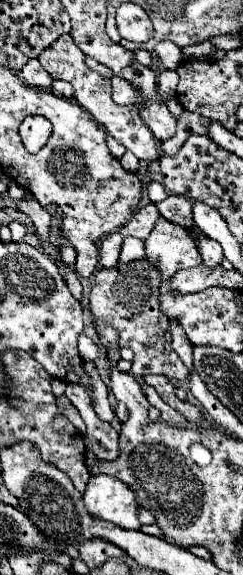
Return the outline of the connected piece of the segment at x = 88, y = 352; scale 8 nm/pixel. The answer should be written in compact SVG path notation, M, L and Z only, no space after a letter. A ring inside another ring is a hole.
M84 333L78 337L78 351L80 351L80 355L84 357L84 359L92 359L92 361L96 361L100 355L106 355L104 353L104 349L100 347L100 345L96 345L90 337L86 337Z

